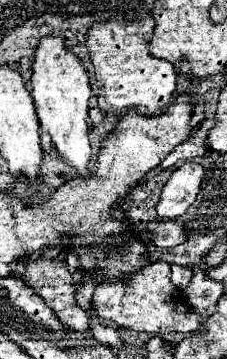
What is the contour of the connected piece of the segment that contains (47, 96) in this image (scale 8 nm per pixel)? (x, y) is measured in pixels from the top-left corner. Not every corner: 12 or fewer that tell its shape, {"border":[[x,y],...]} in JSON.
{"border":[[41,38],[31,96],[57,154],[87,176],[91,86],[63,38]]}

